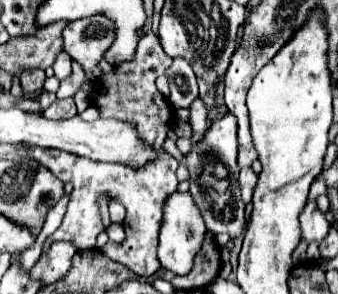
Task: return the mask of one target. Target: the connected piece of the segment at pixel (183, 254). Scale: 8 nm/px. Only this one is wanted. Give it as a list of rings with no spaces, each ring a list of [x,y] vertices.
[[[174,192],[164,202],[164,216],[162,216],[162,228],[160,228],[160,246],[158,246],[158,260],[162,268],[174,272],[174,274],[188,274],[194,256],[198,254],[206,234],[206,224],[202,218],[202,212],[192,198],[190,192]]]

